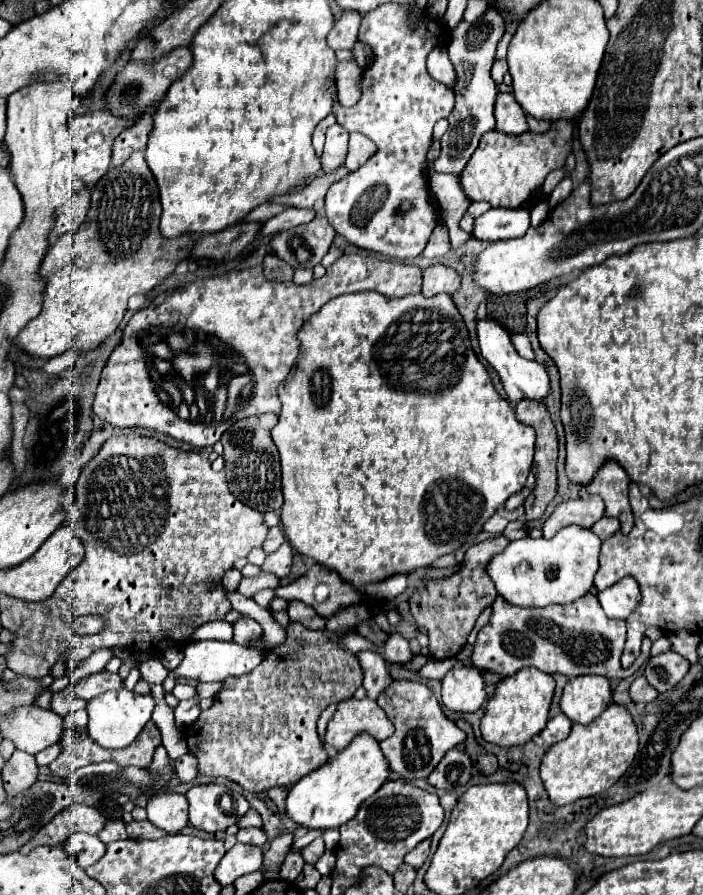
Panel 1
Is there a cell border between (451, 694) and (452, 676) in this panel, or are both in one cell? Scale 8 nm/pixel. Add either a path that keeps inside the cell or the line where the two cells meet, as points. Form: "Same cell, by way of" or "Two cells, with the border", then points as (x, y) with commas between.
Same cell, by way of (451, 685)

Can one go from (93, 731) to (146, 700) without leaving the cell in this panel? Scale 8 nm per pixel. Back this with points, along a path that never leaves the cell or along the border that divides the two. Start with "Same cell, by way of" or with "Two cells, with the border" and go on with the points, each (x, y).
Same cell, by way of (119, 710), (129, 708)

